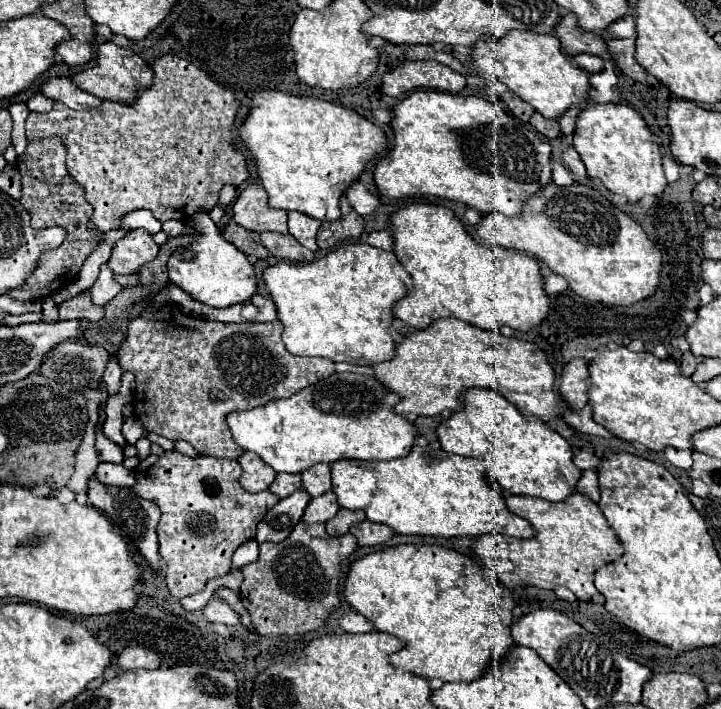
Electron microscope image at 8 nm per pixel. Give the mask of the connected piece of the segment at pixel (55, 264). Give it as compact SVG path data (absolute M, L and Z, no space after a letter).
M53 137L27 145L27 149L17 157L17 169L21 173L21 183L23 183L23 195L19 203L23 203L23 207L27 209L31 217L31 227L33 229L63 227L67 231L67 237L59 245L59 249L45 251L39 257L39 263L35 271L29 275L27 283L23 283L23 287L15 287L15 291L7 291L7 295L17 301L43 301L53 291L65 287L69 281L77 277L83 261L95 249L99 237L87 231L87 221L91 219L93 207L91 203L87 203L83 189L67 173L65 147L61 139Z

